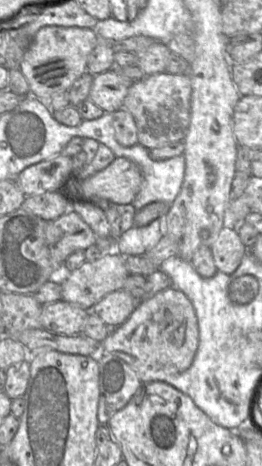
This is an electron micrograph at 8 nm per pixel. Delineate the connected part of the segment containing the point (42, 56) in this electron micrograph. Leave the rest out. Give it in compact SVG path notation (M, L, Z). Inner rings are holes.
M57 25L41 27L34 35L19 67L28 81L30 95L48 101L55 94L69 90L87 72L88 57L98 42L99 37L92 28Z

